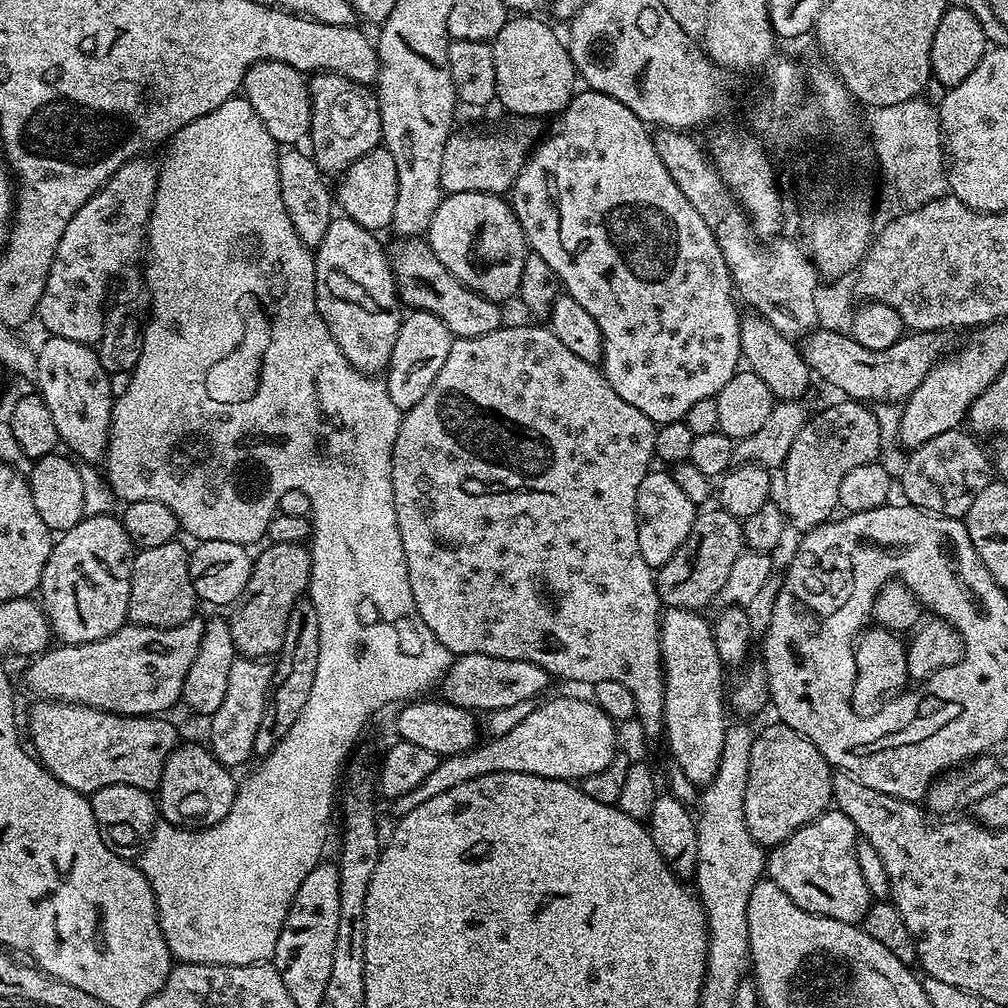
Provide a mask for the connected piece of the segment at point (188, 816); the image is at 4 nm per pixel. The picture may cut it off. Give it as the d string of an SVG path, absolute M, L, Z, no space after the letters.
M181 743L166 758L158 789L158 812L169 824L190 828L217 824L230 814L230 806L234 806L238 780L232 777L233 769L227 768L211 747L201 744Z

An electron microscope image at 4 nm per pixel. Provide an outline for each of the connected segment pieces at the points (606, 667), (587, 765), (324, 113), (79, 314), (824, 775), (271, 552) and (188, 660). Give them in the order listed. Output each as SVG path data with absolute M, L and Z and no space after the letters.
M516 324L513 328L502 326L490 334L482 334L474 338L453 339L450 346L450 354L446 354L446 363L442 365L442 370L438 370L438 378L434 378L434 383L430 385L430 390L426 390L426 395L418 406L407 409L400 417L398 426L398 438L394 438L394 450L392 451L392 465L390 466L390 478L392 479L392 489L394 490L394 514L398 518L398 530L402 534L402 550L406 554L406 570L410 578L410 590L414 594L417 617L427 631L434 634L442 646L446 646L456 656L466 654L490 654L494 658L514 658L515 660L525 660L534 662L534 666L542 666L549 677L561 676L564 680L577 680L580 684L593 686L603 680L610 682L620 682L626 689L630 690L636 703L635 719L640 719L640 728L648 736L660 736L664 730L664 663L660 660L660 618L662 615L662 605L660 595L656 589L656 578L654 569L648 565L646 558L642 558L642 550L638 550L638 526L636 525L636 495L638 485L642 478L653 467L656 451L654 442L656 441L656 430L658 425L642 410L637 410L635 406L630 406L630 402L625 402L618 398L614 386L604 377L603 371L597 365L590 362L582 362L578 354L573 354L558 342L558 338L552 333L551 327L535 328L532 324Z
M556 696L547 700L540 702L545 704L537 703L532 712L514 726L514 730L502 736L492 736L485 744L484 741L477 743L475 748L468 748L462 754L437 759L433 772L422 781L422 786L414 786L410 794L402 794L402 798L391 801L393 817L410 814L414 806L422 806L422 802L454 786L462 786L462 782L474 782L474 778L495 772L582 782L590 774L606 770L618 753L617 725L613 719L588 698L579 700L576 696Z
M335 72L316 74L308 80L312 99L311 155L325 177L339 177L358 158L381 147L382 118L375 91Z
M137 158L123 164L89 198L86 206L70 218L66 230L62 230L38 309L38 324L40 320L48 336L99 345L106 315L104 299L108 296L108 279L125 266L126 260L134 259L139 252L141 255L146 244L148 215L152 213L160 177L157 161L148 159Z
M773 722L769 728L764 728L761 732L757 731L750 746L750 774L746 778L744 799L744 817L752 837L765 849L771 850L786 838L790 838L790 834L794 834L802 826L814 822L824 812L829 811L833 803L833 775L832 765L818 750L818 746L814 746L814 742L798 734L798 730Z
M269 543L267 547L260 557L253 559L250 582L246 582L242 599L231 609L232 616L227 617L237 653L250 660L272 658L280 653L290 610L307 593L304 591L308 580L310 584L314 576L314 556L304 544Z
M200 618L187 620L184 624L179 624L173 628L151 628L150 626L142 626L131 622L125 623L114 634L110 634L106 638L102 638L98 642L90 642L89 644L60 644L53 647L47 652L41 652L39 656L31 661L32 664L24 672L24 684L33 692L33 697L43 698L45 700L65 700L68 704L85 704L91 708L97 708L103 712L113 712L119 716L150 716L153 714L164 714L167 708L172 708L177 703L181 703L184 694L184 679L186 674L190 674L190 666L194 666L194 658L198 658L198 650L202 642L202 634L204 633L205 621Z

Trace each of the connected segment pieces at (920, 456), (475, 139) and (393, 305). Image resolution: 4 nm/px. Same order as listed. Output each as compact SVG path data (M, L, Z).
M955 428L954 430L946 430L946 434L938 434L938 438L930 438L930 442L922 442L922 446L911 449L911 451L907 453L905 469L902 470L902 474L898 477L899 491L900 488L904 491L903 499L911 504L913 508L923 508L926 512L935 512L937 516L948 516L952 520L959 520L967 516L970 506L974 506L974 498L978 498L978 494L982 494L982 490L986 490L986 486L993 483L994 480L994 469L989 453L985 451L985 449L983 452L983 450L980 449L979 443L981 444L981 441L977 439L971 431Z
M516 118L511 121L512 129L509 132L460 132L453 131L452 136L446 142L446 150L442 150L442 178L441 189L445 193L453 192L494 192L497 194L511 193L512 185L515 184L518 174L528 163L534 145L541 139L542 131L535 119Z
M340 214L326 226L326 234L314 250L318 314L322 314L334 342L338 342L338 350L346 354L346 362L368 376L387 369L402 319L390 256L376 239L377 233Z

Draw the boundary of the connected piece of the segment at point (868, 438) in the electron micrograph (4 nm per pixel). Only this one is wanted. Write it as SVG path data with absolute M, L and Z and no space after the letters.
M840 398L837 404L824 408L820 413L809 415L807 422L798 430L798 438L790 445L790 454L786 454L786 462L782 465L784 472L784 500L782 507L786 513L786 520L789 525L797 528L797 533L809 532L820 524L827 524L833 519L837 511L840 499L838 489L842 487L842 478L850 474L850 470L857 466L875 464L881 459L882 447L878 418L875 417L873 409L867 403L858 400Z

